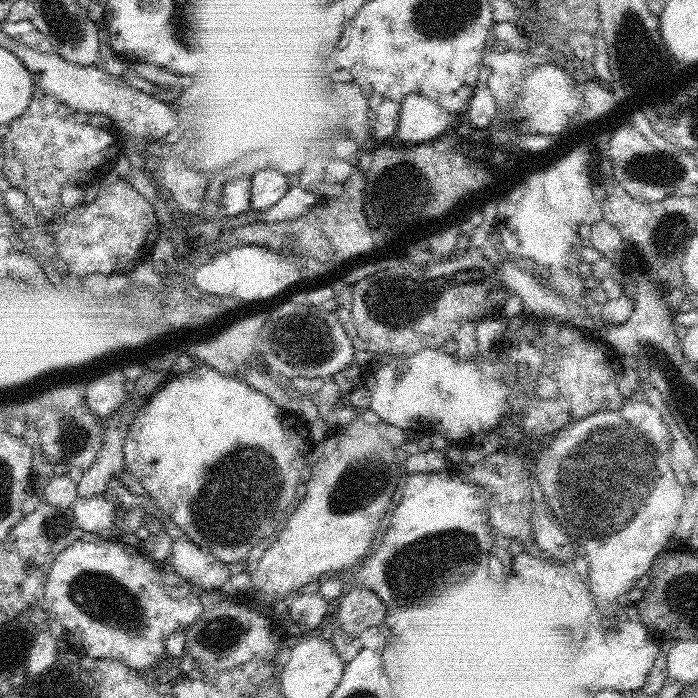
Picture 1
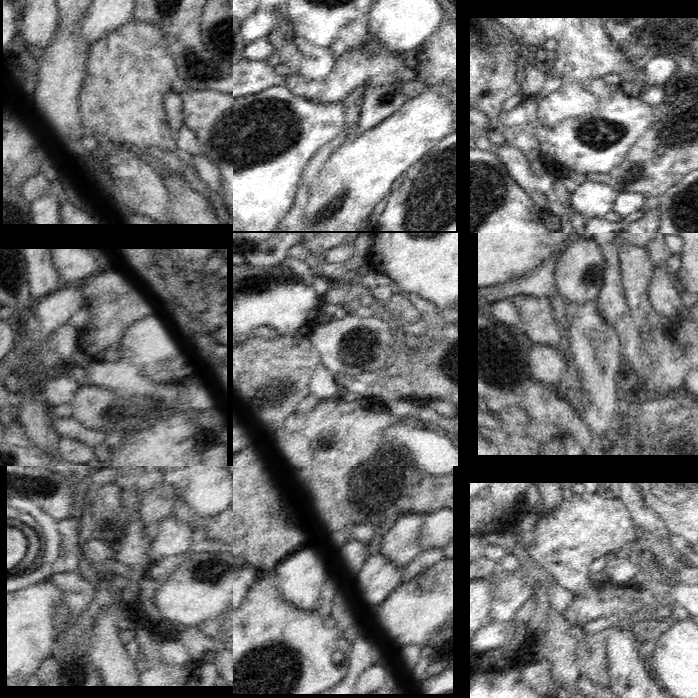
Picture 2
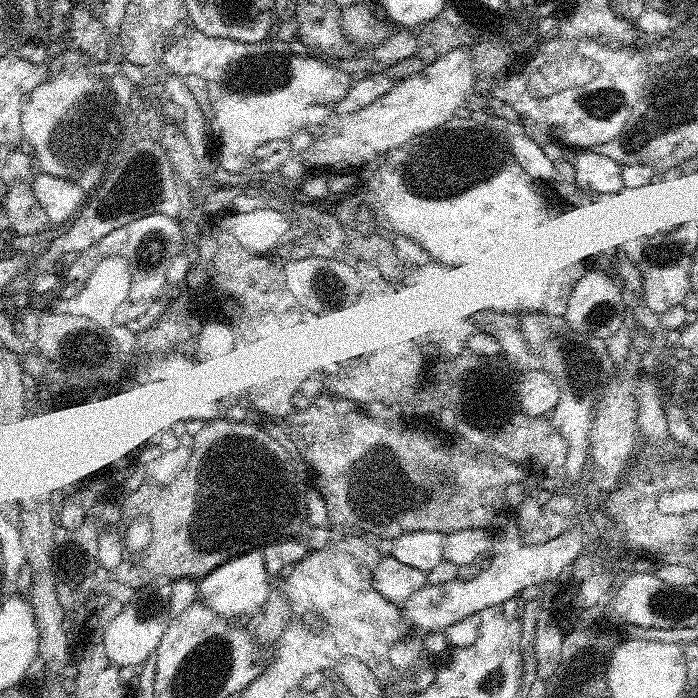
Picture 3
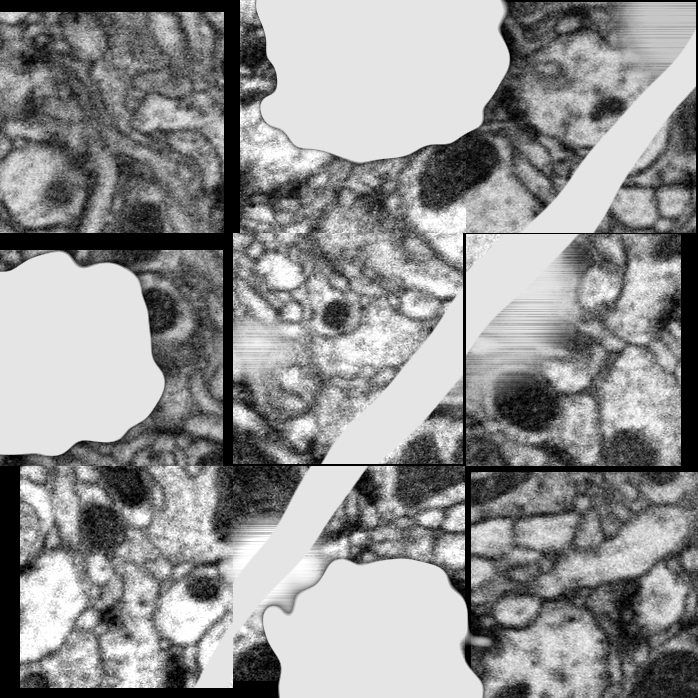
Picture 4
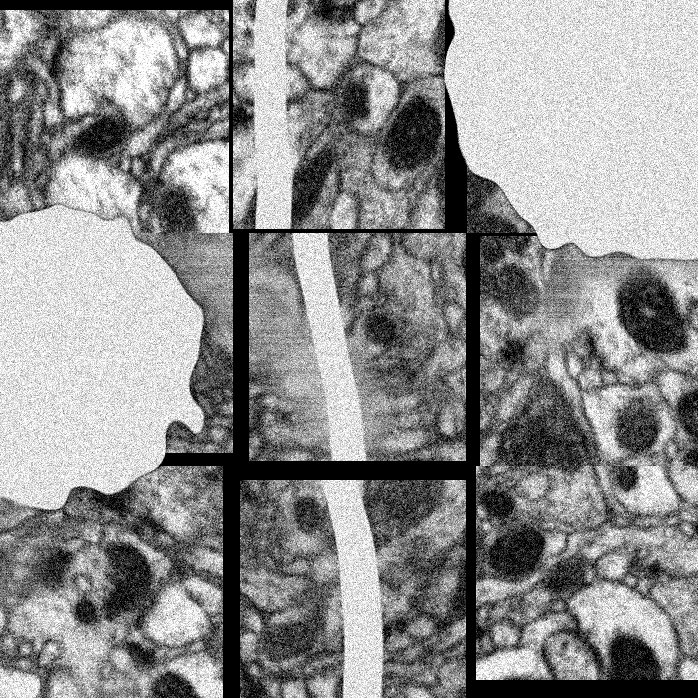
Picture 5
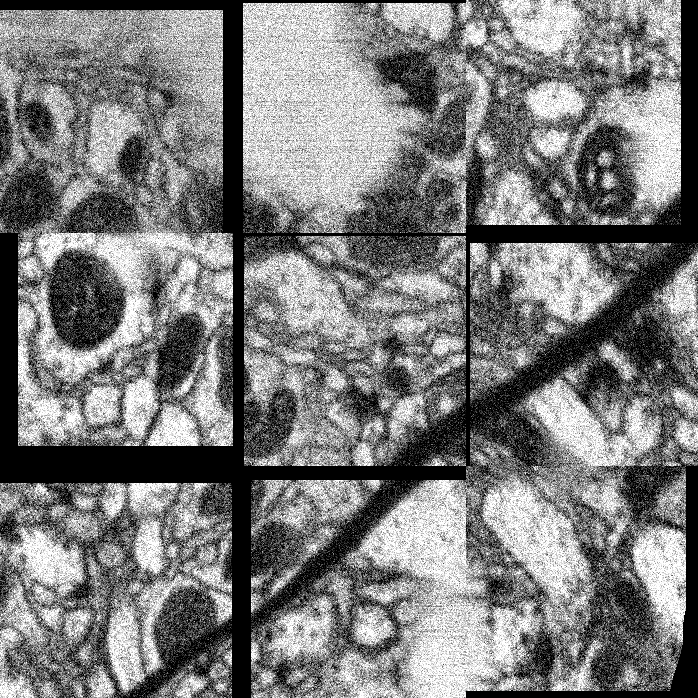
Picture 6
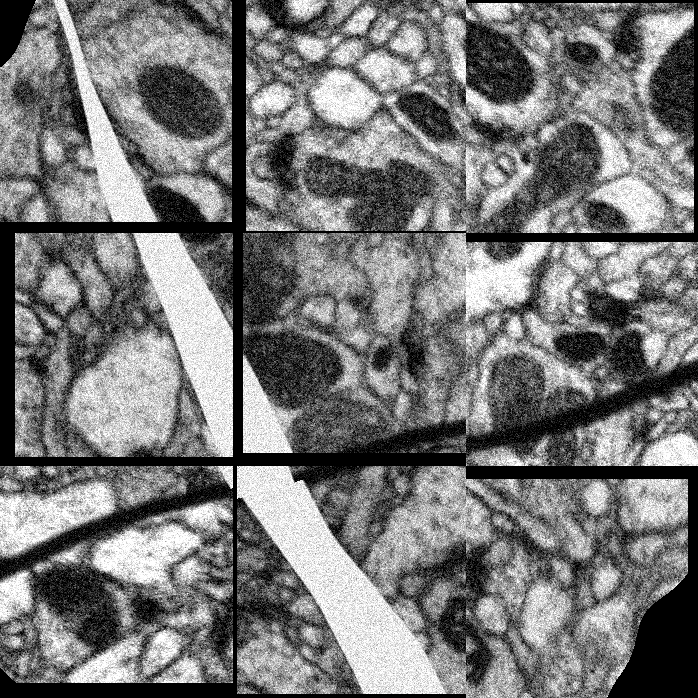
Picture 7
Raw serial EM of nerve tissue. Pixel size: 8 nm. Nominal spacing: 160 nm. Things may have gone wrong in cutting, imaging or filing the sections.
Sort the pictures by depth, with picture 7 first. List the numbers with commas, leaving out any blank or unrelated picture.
7, 6, 5, 4, 3, 2, 1

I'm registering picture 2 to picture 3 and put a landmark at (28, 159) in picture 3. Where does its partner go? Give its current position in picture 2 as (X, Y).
(56, 193)

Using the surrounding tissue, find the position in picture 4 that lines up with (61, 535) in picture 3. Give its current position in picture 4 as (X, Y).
(91, 497)

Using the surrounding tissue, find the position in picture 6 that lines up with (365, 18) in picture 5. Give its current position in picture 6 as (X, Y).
(257, 647)

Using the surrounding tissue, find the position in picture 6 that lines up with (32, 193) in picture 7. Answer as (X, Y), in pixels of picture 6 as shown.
(296, 687)

